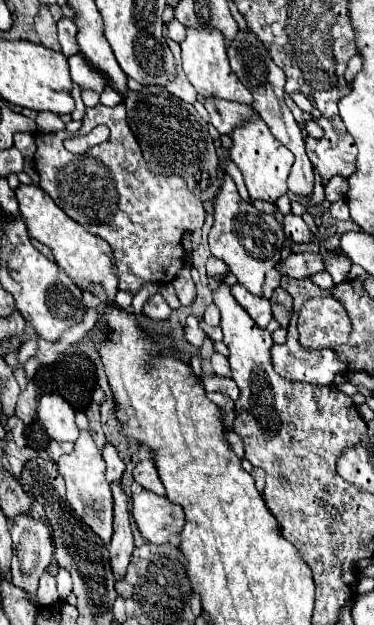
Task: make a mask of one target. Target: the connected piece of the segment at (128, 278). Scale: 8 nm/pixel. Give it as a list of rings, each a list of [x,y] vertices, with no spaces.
[[[98,103],[94,109],[86,109],[86,117],[82,121],[82,129],[76,135],[90,133],[96,125],[106,125],[110,129],[108,141],[90,147],[84,155],[72,155],[64,149],[66,131],[56,133],[36,133],[36,171],[40,175],[40,187],[54,199],[54,203],[78,225],[86,231],[102,237],[112,247],[114,265],[118,271],[118,289],[136,295],[144,283],[170,283],[176,273],[186,265],[186,253],[182,247],[182,235],[186,229],[202,227],[204,223],[204,207],[202,201],[190,195],[186,183],[178,179],[178,175],[158,177],[148,171],[148,165],[142,159],[140,145],[126,121],[124,105],[104,107]]]

